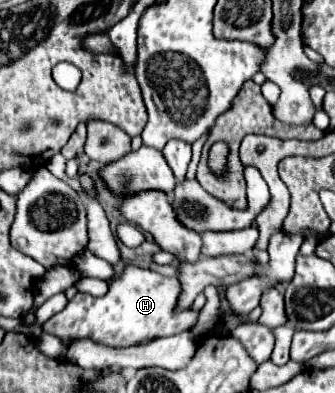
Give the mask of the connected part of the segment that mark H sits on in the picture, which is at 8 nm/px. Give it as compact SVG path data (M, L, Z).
M124 266L124 272L110 280L110 290L102 298L94 298L90 294L76 294L68 306L54 314L42 328L48 334L54 334L62 340L62 344L70 346L74 340L90 338L104 346L130 346L142 344L144 340L154 340L156 336L180 334L192 330L198 322L198 310L186 308L176 310L182 284L178 278L168 278L148 268L138 266Z

